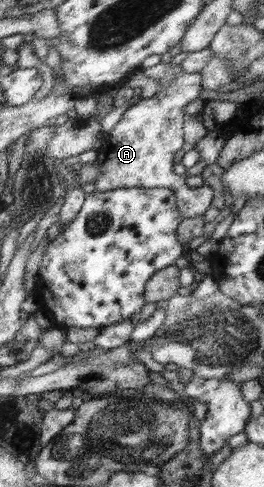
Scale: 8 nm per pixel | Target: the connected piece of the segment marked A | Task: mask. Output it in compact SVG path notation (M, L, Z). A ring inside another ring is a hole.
M201 73L178 74L174 81L167 86L161 86L160 91L150 98L138 98L134 101L115 127L105 134L105 140L97 150L95 165L101 169L101 175L92 182L99 192L115 190L121 187L143 187L143 188L168 188L173 190L177 199L177 206L183 218L193 218L201 216L211 206L213 202L213 188L202 186L191 188L185 183L186 176L179 176L174 172L173 162L175 153L181 150L183 141L183 118L185 118L184 108L201 94L202 76Z

